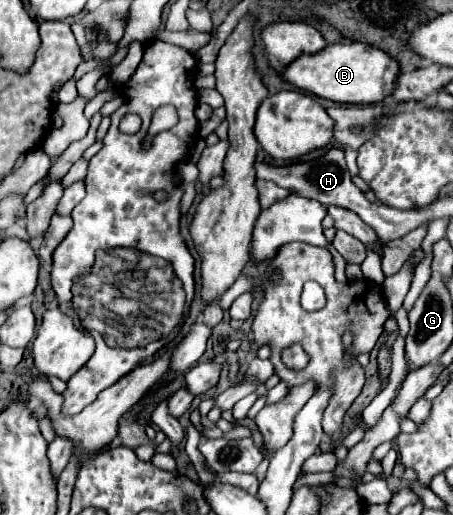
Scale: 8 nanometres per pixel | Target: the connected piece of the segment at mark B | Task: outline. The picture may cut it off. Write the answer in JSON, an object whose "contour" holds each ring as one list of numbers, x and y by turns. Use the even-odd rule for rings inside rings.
{"contour":[[361,42,329,44,315,54,301,54,291,64,279,70,279,76,291,86,311,92,319,98,327,98,339,104,377,104,393,92,393,80,397,78,397,64,389,60,381,50,369,48],[389,70,389,82,385,82]]}

